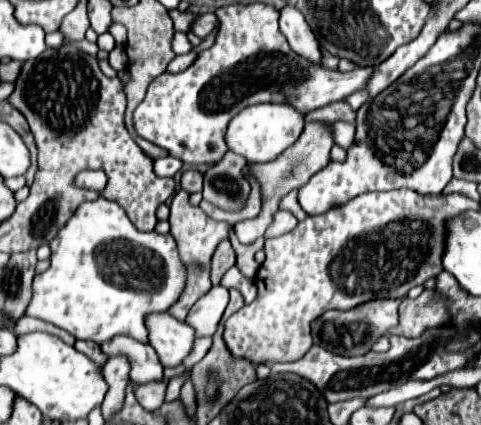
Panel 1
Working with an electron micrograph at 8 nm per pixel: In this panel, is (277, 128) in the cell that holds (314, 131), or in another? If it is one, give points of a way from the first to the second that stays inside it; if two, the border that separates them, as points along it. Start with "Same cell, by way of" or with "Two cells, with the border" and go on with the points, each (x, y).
Two cells, with the border (247, 164), (270, 162), (277, 158), (277, 156), (280, 156), (281, 152), (284, 152), (294, 141), (297, 141), (297, 138), (303, 133), (306, 122)

